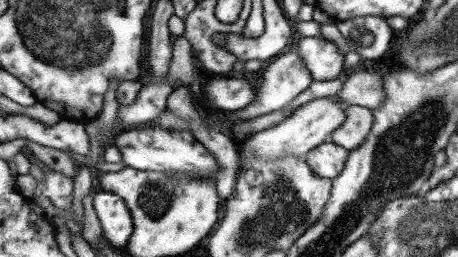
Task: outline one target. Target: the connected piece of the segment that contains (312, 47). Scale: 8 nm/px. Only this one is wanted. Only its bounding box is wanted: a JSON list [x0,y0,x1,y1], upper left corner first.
[298,35,347,80]

